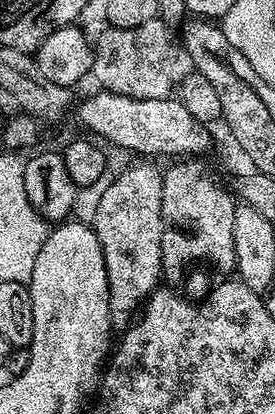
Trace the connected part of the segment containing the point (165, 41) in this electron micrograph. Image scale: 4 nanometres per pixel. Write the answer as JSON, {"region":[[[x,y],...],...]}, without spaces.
{"region":[[[159,18],[150,22],[142,22],[142,26],[133,28],[105,27],[105,32],[94,40],[94,59],[91,75],[105,92],[122,94],[126,98],[162,98],[171,97],[177,91],[178,85],[190,72],[190,61],[184,51],[181,41],[172,37],[173,29],[163,24]]]}

